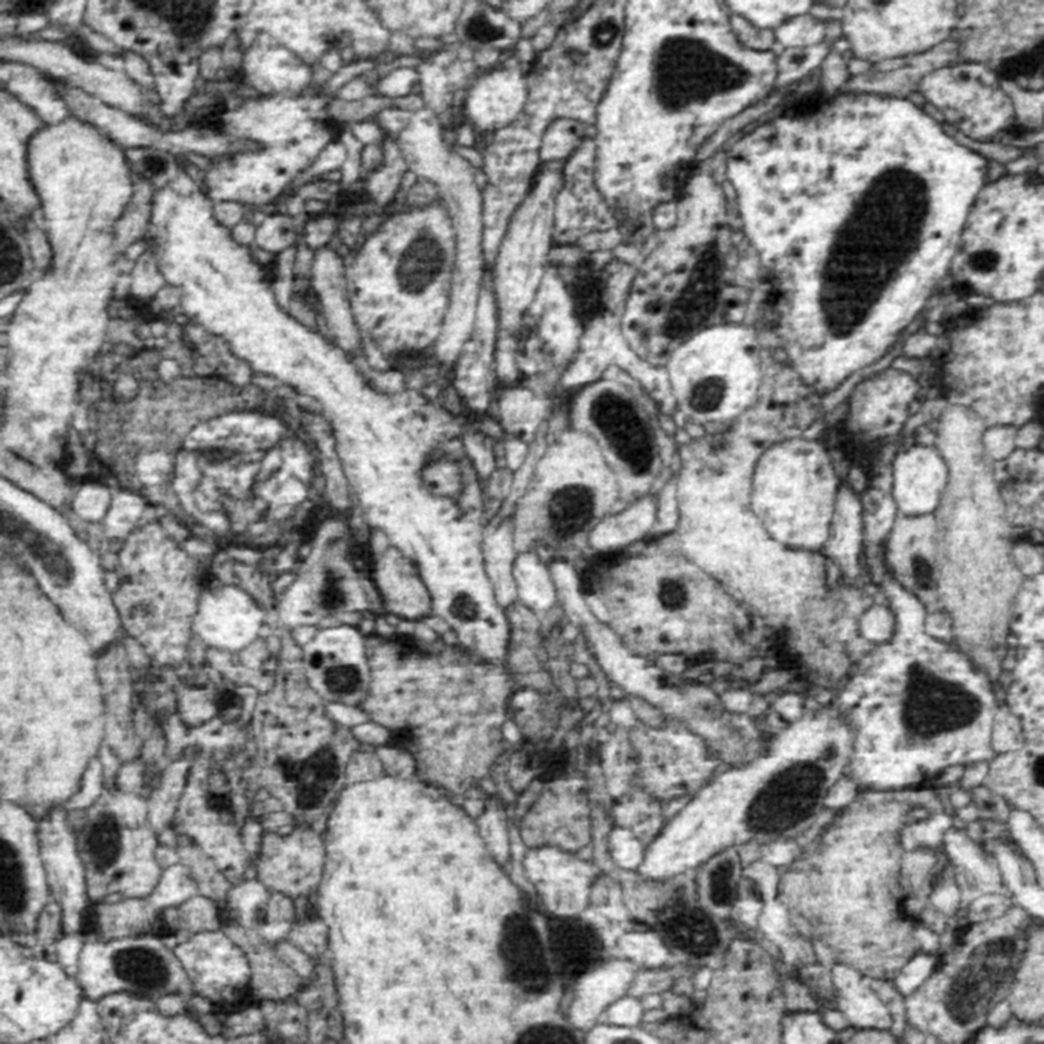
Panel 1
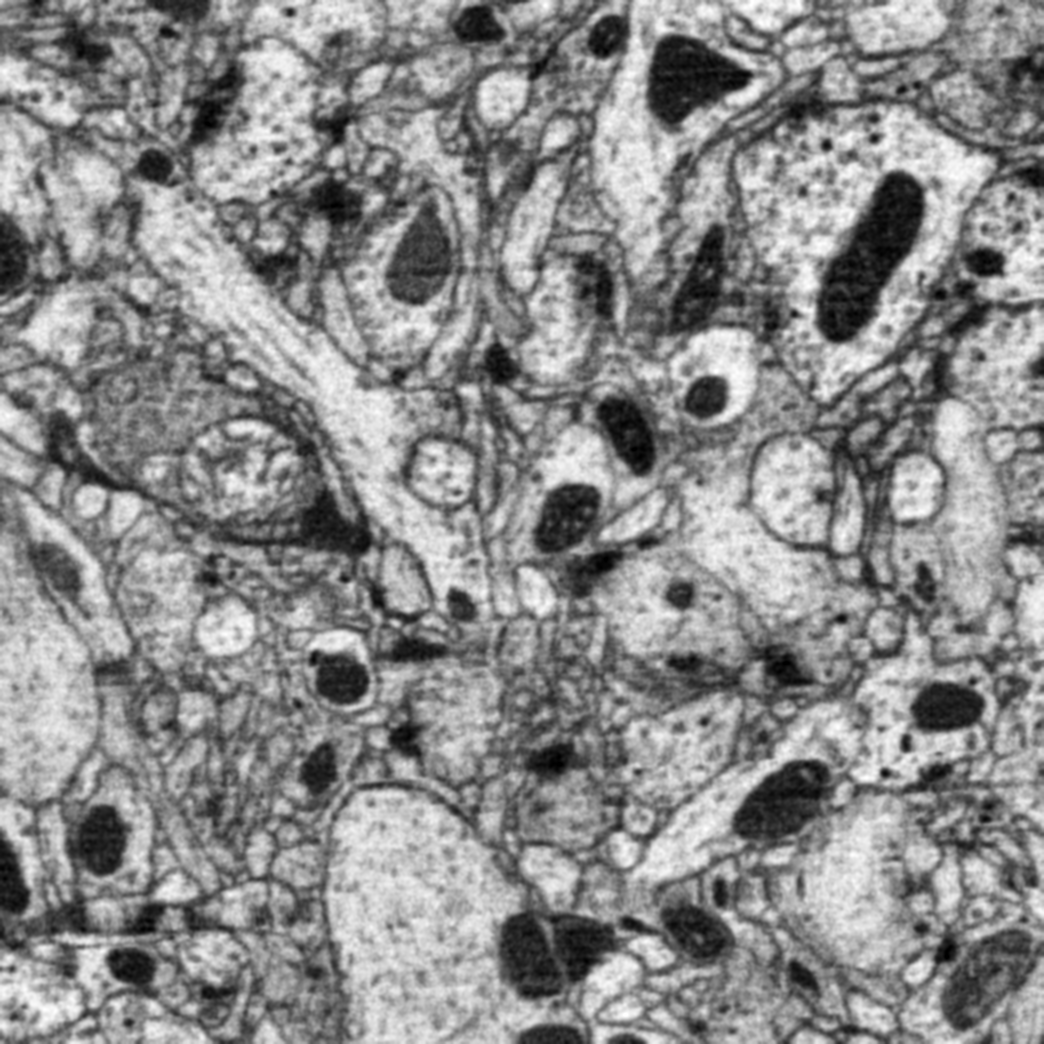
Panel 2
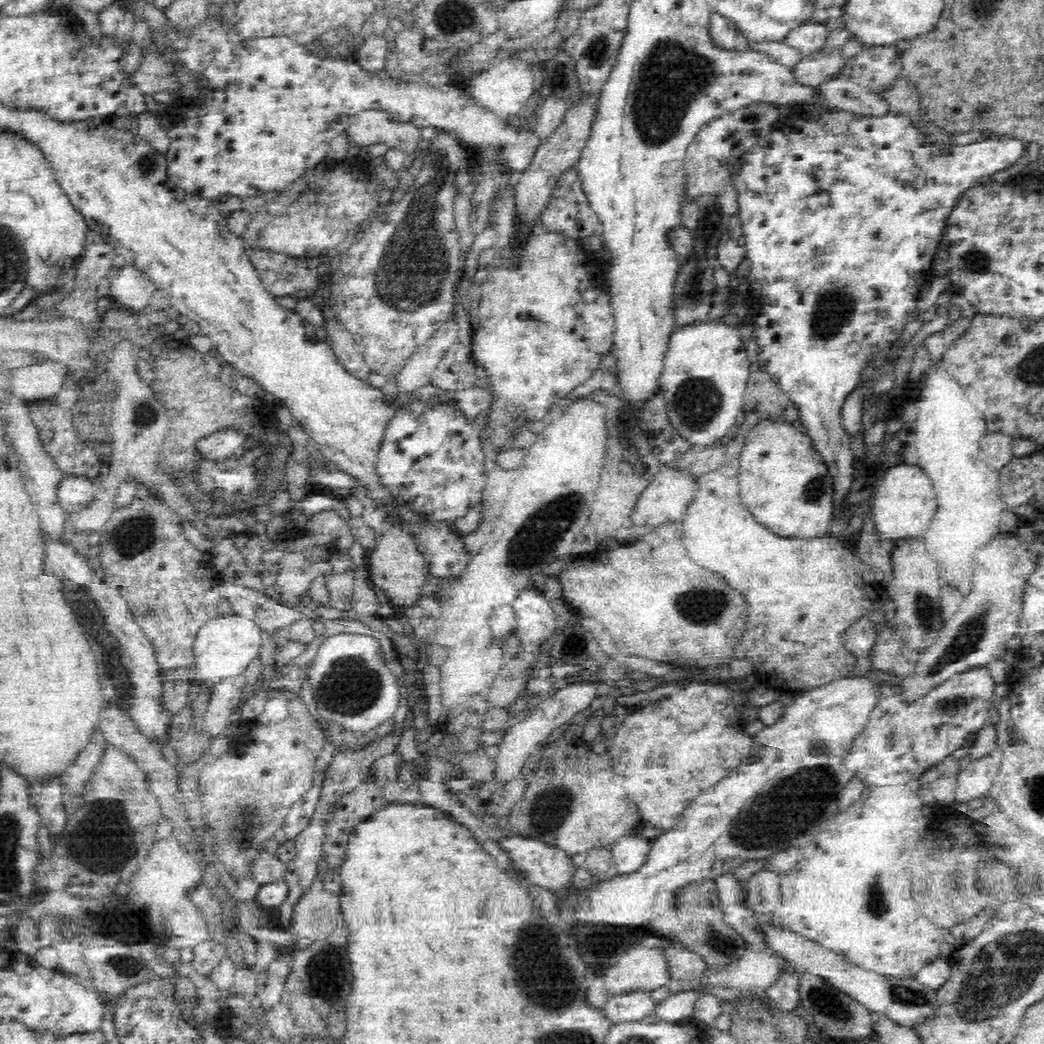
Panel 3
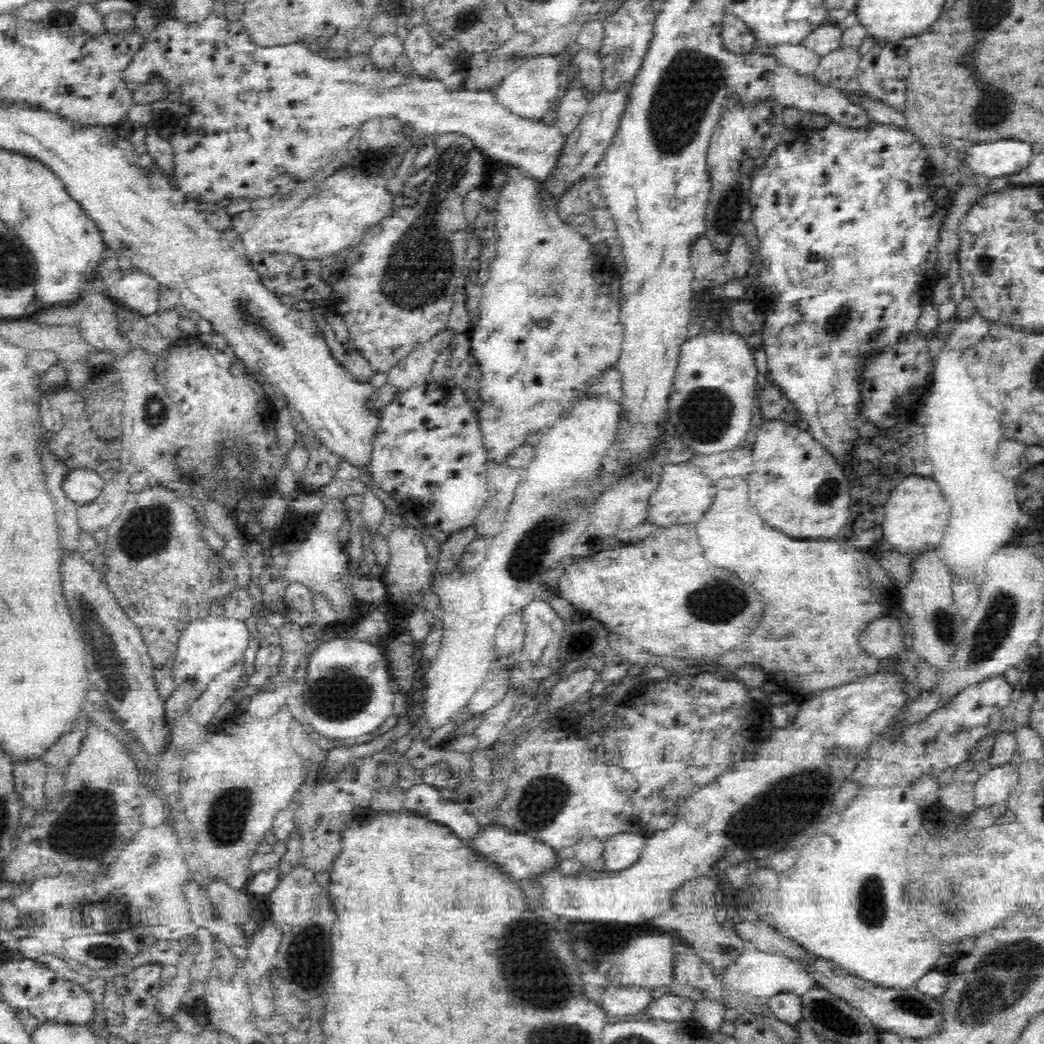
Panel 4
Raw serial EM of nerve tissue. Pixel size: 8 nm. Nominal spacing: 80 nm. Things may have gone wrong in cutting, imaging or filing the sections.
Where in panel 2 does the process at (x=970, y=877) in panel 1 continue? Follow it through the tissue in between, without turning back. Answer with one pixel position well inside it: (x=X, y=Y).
(x=980, y=877)

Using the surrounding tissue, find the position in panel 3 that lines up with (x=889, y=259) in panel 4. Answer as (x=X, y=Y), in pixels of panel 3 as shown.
(x=881, y=256)

